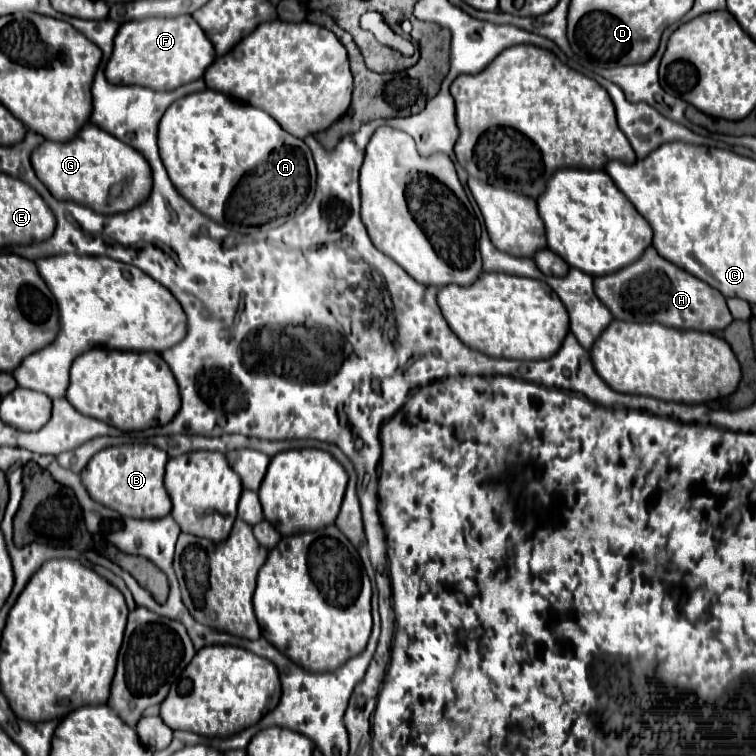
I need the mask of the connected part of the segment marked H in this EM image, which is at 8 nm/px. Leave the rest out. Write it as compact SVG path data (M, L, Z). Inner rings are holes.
M648 247L632 265L610 275L594 277L594 293L610 309L614 319L628 323L660 323L674 329L706 333L722 331L732 323L726 297L720 291L666 261L654 247Z

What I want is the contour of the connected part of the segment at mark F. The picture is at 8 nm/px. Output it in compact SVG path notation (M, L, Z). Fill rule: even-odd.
M190 15L180 17L154 17L154 19L142 19L142 21L128 21L120 25L116 37L114 37L114 53L106 65L106 79L110 83L118 85L140 85L150 87L154 91L172 91L184 83L196 81L204 75L204 71L214 63L216 53L204 31L198 27L198 23Z

